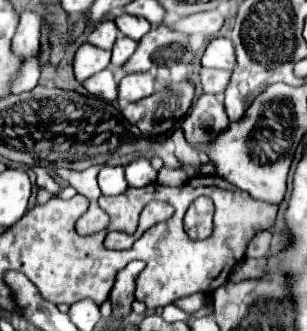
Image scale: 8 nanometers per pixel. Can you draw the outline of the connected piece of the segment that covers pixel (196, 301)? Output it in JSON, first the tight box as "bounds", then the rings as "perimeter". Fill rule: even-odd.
{"bounds":[175,293,213,313],"perimeter":[[[197,293],[197,295],[191,295],[191,297],[183,297],[181,301],[175,301],[177,307],[181,307],[181,309],[185,309],[185,311],[189,311],[189,313],[207,307],[209,303],[213,303],[211,293],[201,293],[201,295]]]}

